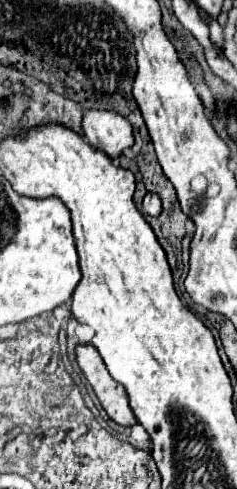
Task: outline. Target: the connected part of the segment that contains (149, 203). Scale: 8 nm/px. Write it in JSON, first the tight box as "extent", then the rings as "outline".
{"extent":[142,193,162,217],"outline":[[[148,193],[148,195],[144,197],[142,211],[144,211],[146,215],[150,215],[150,217],[158,217],[158,215],[162,213],[162,201],[160,201],[160,197],[158,197],[156,193]]]}

